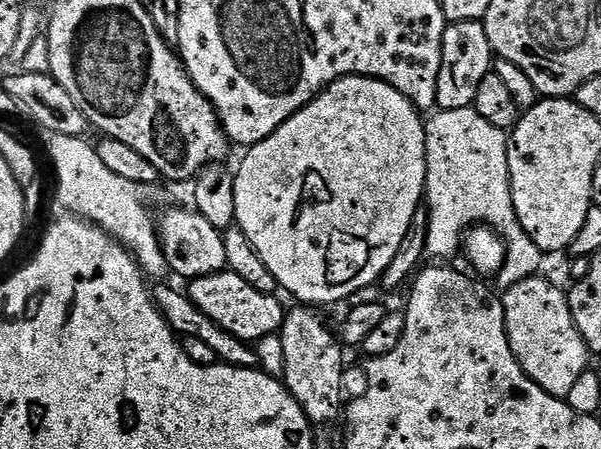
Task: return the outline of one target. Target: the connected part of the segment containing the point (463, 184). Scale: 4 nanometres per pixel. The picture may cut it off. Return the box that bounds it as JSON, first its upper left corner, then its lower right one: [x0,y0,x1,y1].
[424,108,543,288]

